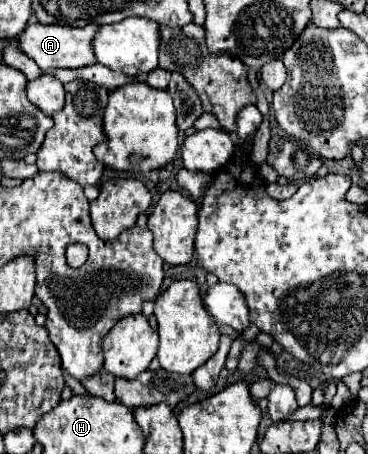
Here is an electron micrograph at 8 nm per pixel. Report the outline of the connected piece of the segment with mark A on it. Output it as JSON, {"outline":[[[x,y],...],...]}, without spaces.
{"outline":[[[29,23],[27,29],[17,37],[17,41],[19,41],[19,49],[23,49],[23,53],[27,53],[27,57],[31,57],[41,69],[59,69],[59,67],[79,69],[79,67],[95,63],[91,41],[97,29],[99,25],[87,25],[83,29],[79,27],[75,29],[75,27],[65,27],[65,25]]]}

